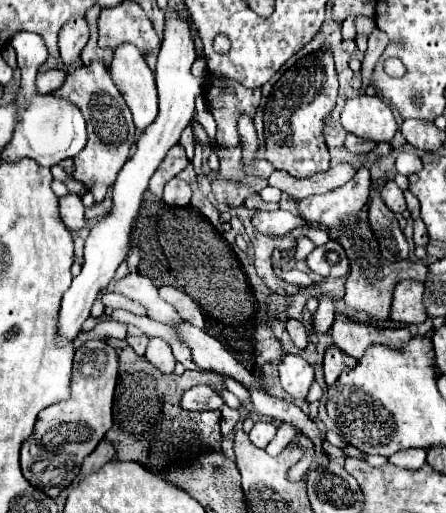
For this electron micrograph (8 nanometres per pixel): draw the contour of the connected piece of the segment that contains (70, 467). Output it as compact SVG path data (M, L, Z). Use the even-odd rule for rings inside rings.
M86 341L76 349L70 399L50 405L38 413L32 435L22 443L22 473L40 491L58 497L78 475L82 461L96 449L112 427L112 401L118 377L116 351L106 341Z

